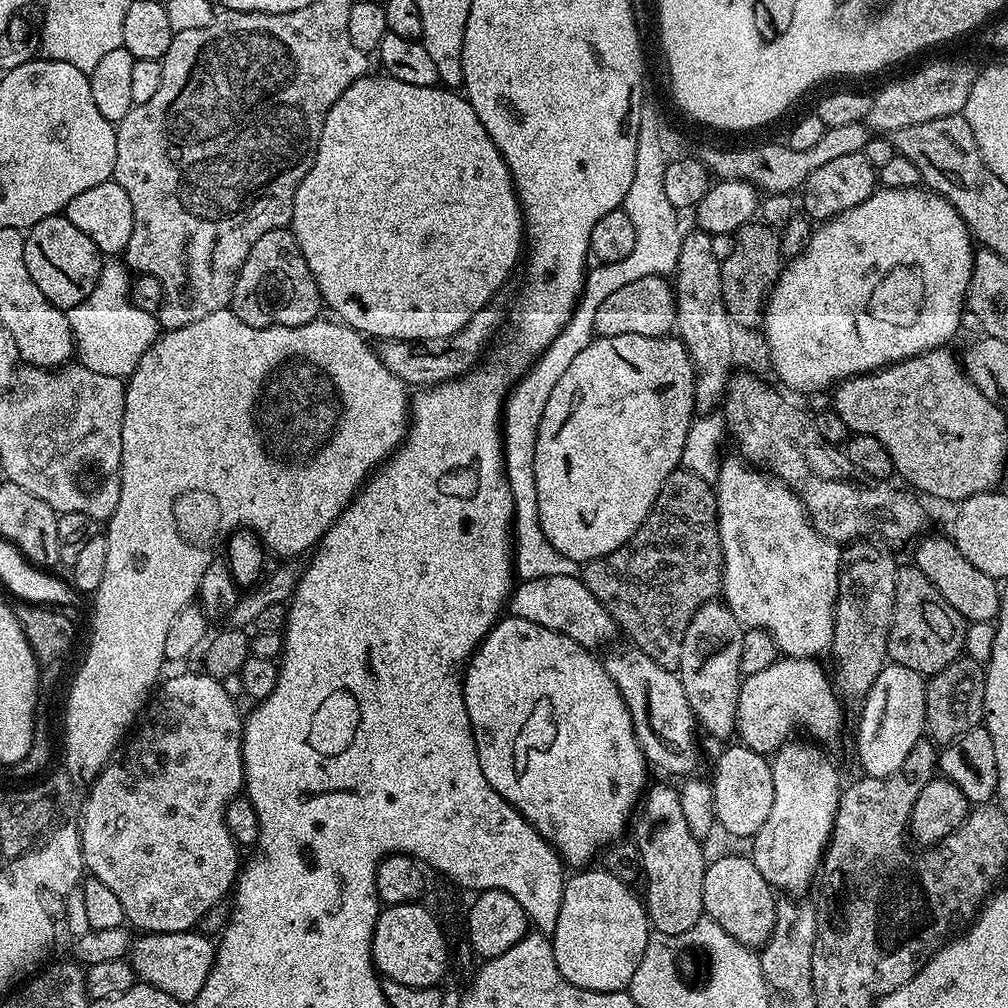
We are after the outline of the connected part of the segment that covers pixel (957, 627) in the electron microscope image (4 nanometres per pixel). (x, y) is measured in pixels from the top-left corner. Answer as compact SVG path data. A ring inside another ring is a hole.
M914 566L897 567L896 601L892 625L888 631L888 660L906 666L919 676L931 678L938 675L950 662L960 659L965 651L964 639L969 625L964 616L938 594L934 582Z

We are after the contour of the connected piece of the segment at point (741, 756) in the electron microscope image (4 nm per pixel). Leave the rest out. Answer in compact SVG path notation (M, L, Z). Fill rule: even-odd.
M733 743L733 748L728 748L716 760L716 769L710 775L712 793L714 794L714 806L716 807L716 822L722 829L725 828L732 836L755 837L758 830L770 818L770 810L774 810L774 774L769 757L763 752L755 752L745 748L743 744Z

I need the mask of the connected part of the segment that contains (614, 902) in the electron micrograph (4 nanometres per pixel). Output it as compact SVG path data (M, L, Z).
M580 870L575 873L576 877L569 879L564 885L564 893L562 894L562 911L558 914L558 926L554 930L554 934L550 937L552 941L552 949L554 950L554 962L558 962L558 970L562 974L562 978L566 978L566 982L570 982L574 986L578 986L582 990L594 990L595 992L622 992L629 987L631 979L634 978L634 972L642 962L643 956L646 954L647 938L650 933L650 925L648 923L648 910L643 899L640 900L632 893L633 889L629 885L623 884L614 874L610 874L606 870L600 872L588 872L592 870Z

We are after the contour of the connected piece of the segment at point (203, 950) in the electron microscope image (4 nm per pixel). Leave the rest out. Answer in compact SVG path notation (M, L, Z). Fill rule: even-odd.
M199 930L190 932L149 932L133 943L130 963L143 983L154 986L170 998L191 1005L206 986L206 978L216 961L216 944Z

